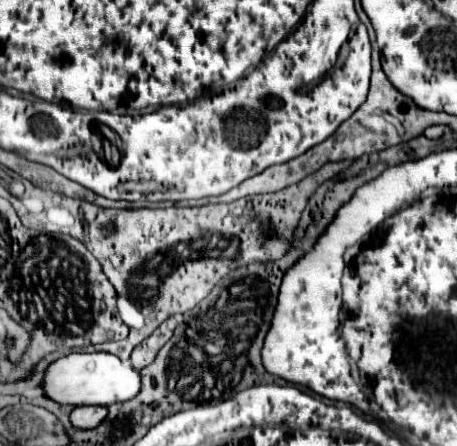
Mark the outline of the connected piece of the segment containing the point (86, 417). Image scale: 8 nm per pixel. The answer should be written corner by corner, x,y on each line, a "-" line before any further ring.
75,407
69,415
69,421
73,427
79,427
79,429
93,429
101,423
101,419
105,419
105,407

